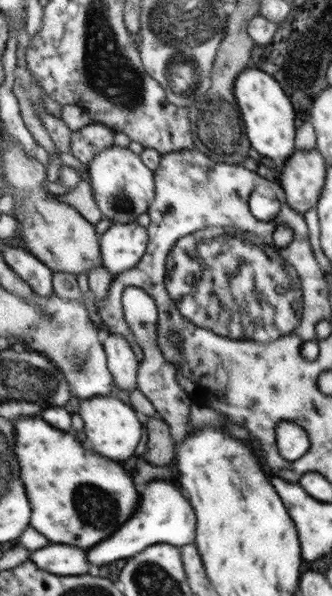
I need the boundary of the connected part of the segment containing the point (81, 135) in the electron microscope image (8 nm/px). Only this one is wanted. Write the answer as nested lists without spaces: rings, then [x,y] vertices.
[[[93,122],[76,132],[71,132],[71,154],[89,166],[93,157],[114,145],[114,138],[114,132],[108,127]]]

